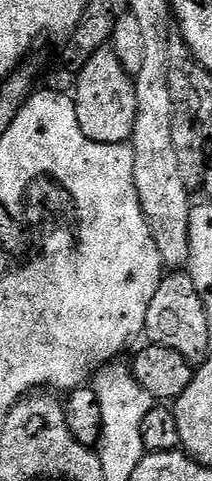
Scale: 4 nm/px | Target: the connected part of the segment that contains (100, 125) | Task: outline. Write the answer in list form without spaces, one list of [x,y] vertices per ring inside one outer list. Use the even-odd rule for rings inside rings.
[[[107,45],[96,49],[96,53],[77,72],[78,84],[72,90],[72,98],[76,105],[76,121],[80,121],[80,129],[84,129],[84,137],[97,143],[129,144],[134,138],[136,125],[136,85],[135,76],[125,71],[120,57],[113,46]]]

